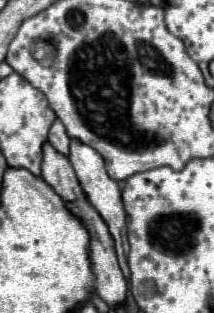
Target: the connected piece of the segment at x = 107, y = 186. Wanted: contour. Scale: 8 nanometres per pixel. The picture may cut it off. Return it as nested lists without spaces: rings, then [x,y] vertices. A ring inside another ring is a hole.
[[[70,141],[70,155],[68,155],[68,159],[70,159],[70,163],[72,163],[74,171],[76,171],[76,177],[80,179],[80,187],[84,189],[88,201],[92,203],[92,207],[96,207],[96,211],[100,213],[100,217],[108,223],[110,235],[114,239],[114,247],[116,247],[116,257],[118,257],[120,269],[128,277],[130,271],[128,271],[126,257],[128,257],[130,245],[128,245],[128,237],[126,237],[126,213],[124,213],[124,207],[122,207],[122,197],[120,197],[118,183],[108,177],[108,173],[104,169],[104,159],[90,145],[84,145],[80,141]]]

